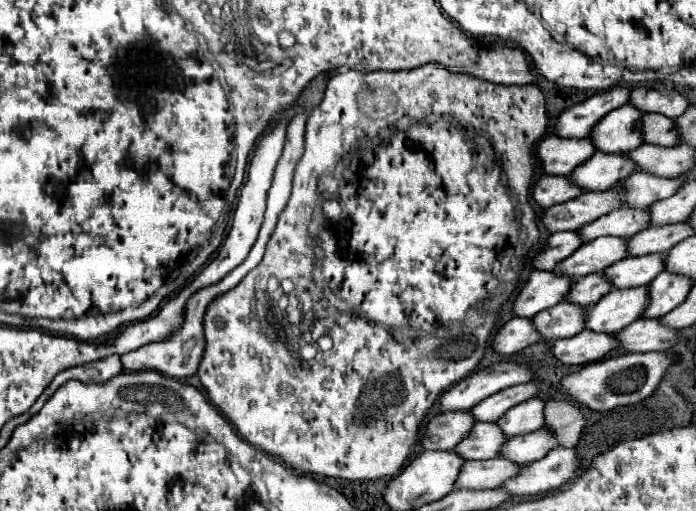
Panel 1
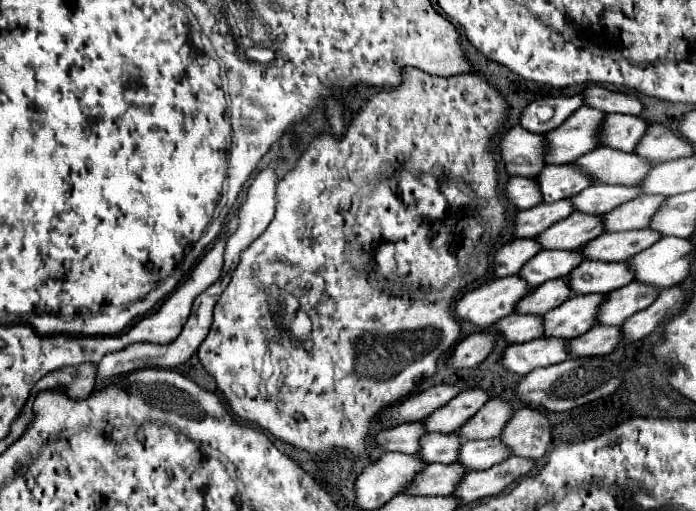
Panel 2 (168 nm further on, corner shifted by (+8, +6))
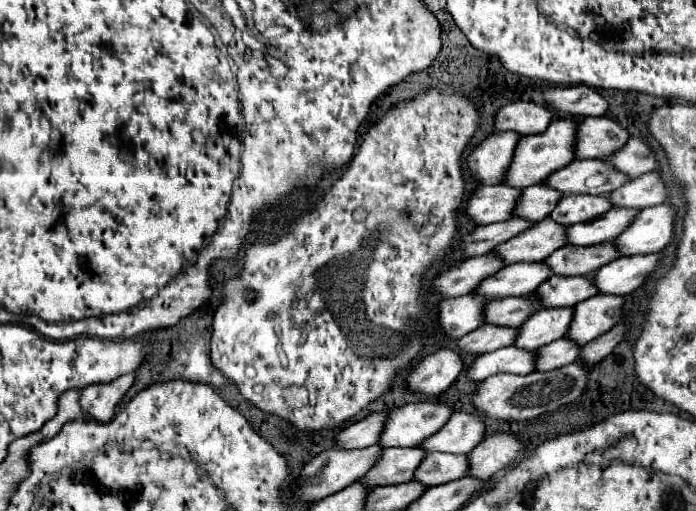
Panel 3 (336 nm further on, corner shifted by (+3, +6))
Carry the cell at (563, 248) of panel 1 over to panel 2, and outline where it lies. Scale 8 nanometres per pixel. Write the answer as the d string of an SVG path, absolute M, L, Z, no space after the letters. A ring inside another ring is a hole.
M516 239L516 241L504 245L494 255L494 267L492 267L494 277L516 275L520 271L520 267L530 257L534 257L538 251L540 251L540 245L534 239Z

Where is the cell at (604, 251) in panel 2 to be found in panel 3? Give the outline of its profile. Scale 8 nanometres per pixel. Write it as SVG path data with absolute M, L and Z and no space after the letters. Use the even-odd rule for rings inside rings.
M605 241L599 245L589 245L589 247L573 247L573 245L559 247L543 263L555 275L589 275L597 271L597 267L603 267L605 263L617 257L619 253L615 251L613 243Z

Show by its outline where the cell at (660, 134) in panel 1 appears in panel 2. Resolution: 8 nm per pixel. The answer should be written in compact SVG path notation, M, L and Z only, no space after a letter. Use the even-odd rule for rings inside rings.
M606 115L600 141L608 147L620 149L620 151L634 151L640 143L640 139L646 135L648 121L634 115Z

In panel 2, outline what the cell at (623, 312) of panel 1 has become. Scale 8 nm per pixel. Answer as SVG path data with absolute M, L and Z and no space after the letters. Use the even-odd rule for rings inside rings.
M574 295L544 315L546 337L574 339L596 325L596 307L604 295Z

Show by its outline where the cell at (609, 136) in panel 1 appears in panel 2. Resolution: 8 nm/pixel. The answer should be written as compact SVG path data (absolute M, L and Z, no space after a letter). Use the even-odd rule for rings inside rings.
M580 107L558 129L546 133L548 139L548 163L572 163L580 155L600 145L596 133L600 133L600 121L604 113L594 107Z

